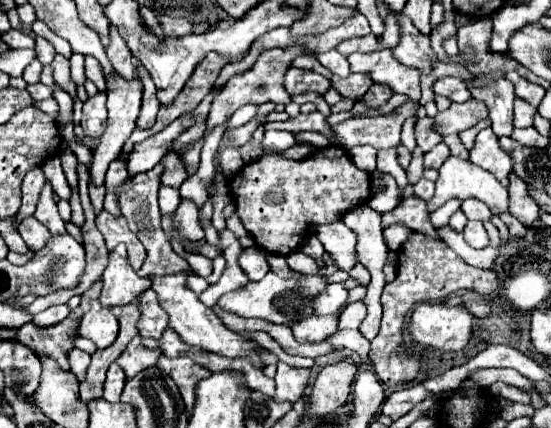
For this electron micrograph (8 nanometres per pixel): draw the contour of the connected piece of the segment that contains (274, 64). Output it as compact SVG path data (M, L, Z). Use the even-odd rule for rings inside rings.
M296 45L296 47L288 47L288 49L272 49L272 51L266 51L258 57L258 61L254 63L254 67L242 75L234 75L232 79L228 79L224 91L220 91L214 101L212 101L212 109L210 109L210 115L208 115L208 121L206 121L206 131L204 135L192 145L192 149L188 149L184 153L184 161L186 161L186 173L188 177L192 177L196 171L198 171L198 165L200 165L200 149L204 145L204 139L208 137L208 133L216 127L216 125L222 125L226 123L232 113L244 105L262 105L266 101L274 101L274 103L282 103L282 105L288 105L292 99L290 95L284 91L282 87L282 79L284 79L284 73L286 69L290 67L290 61L298 55L304 55L302 47Z

